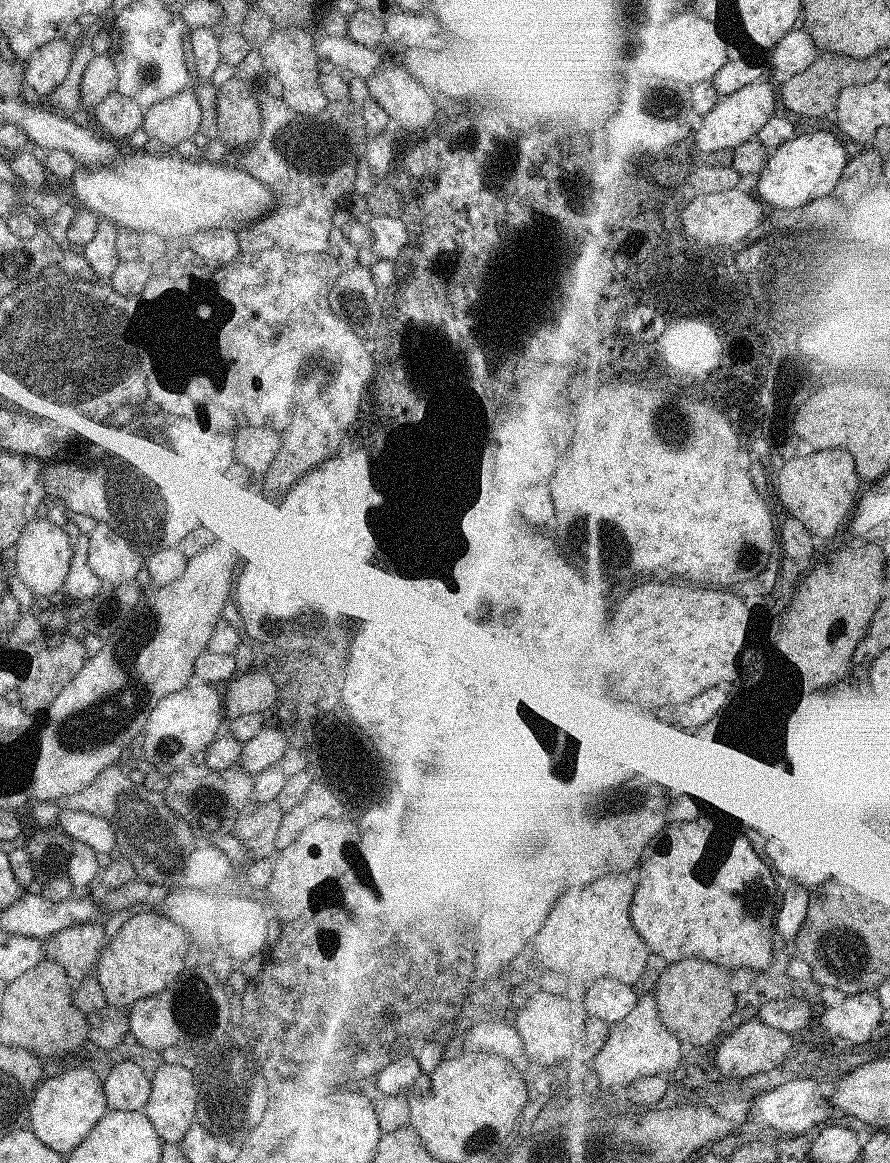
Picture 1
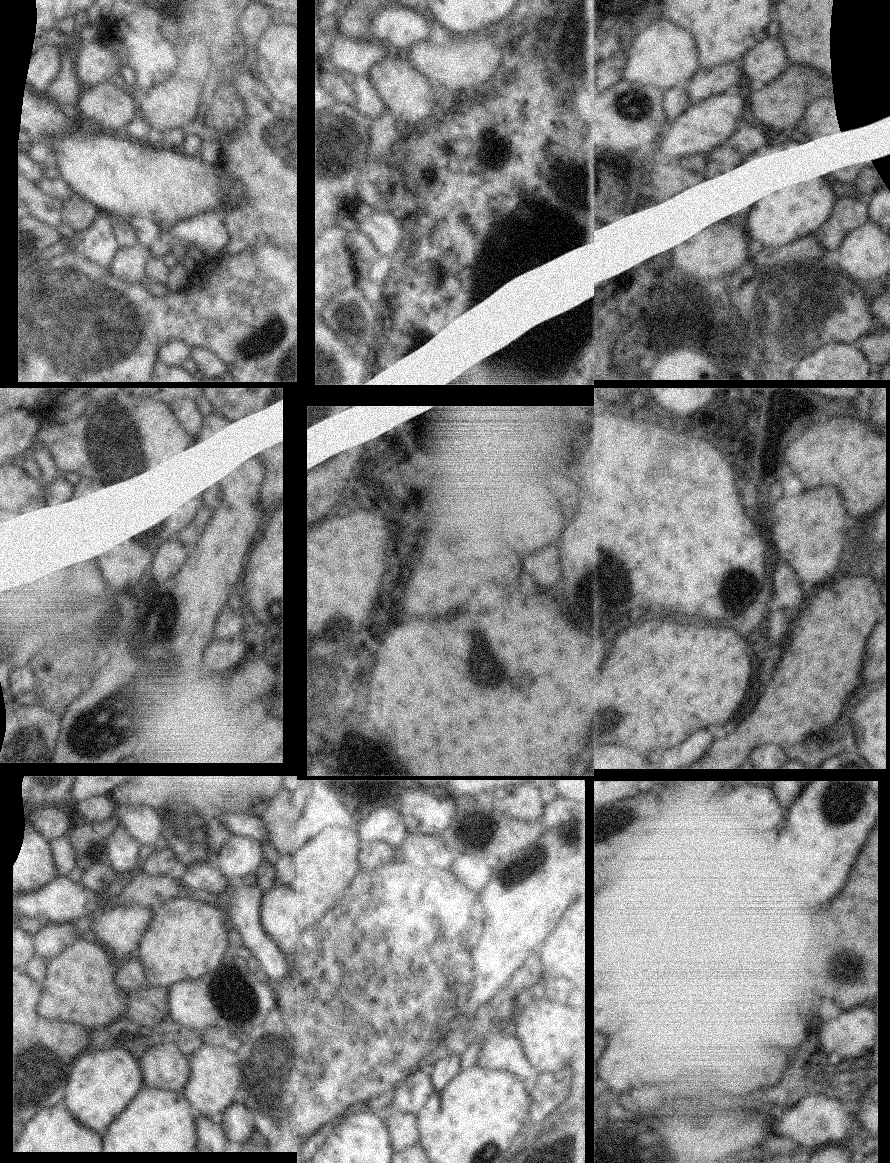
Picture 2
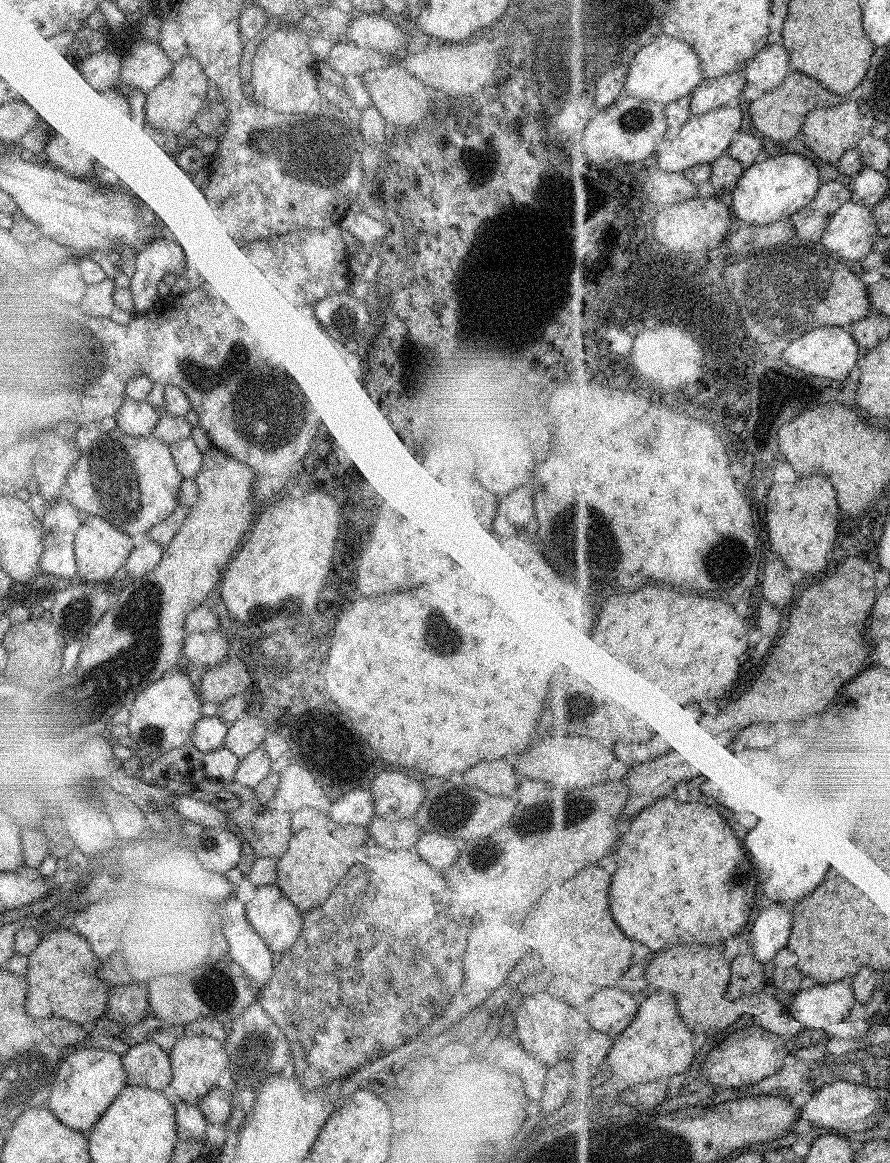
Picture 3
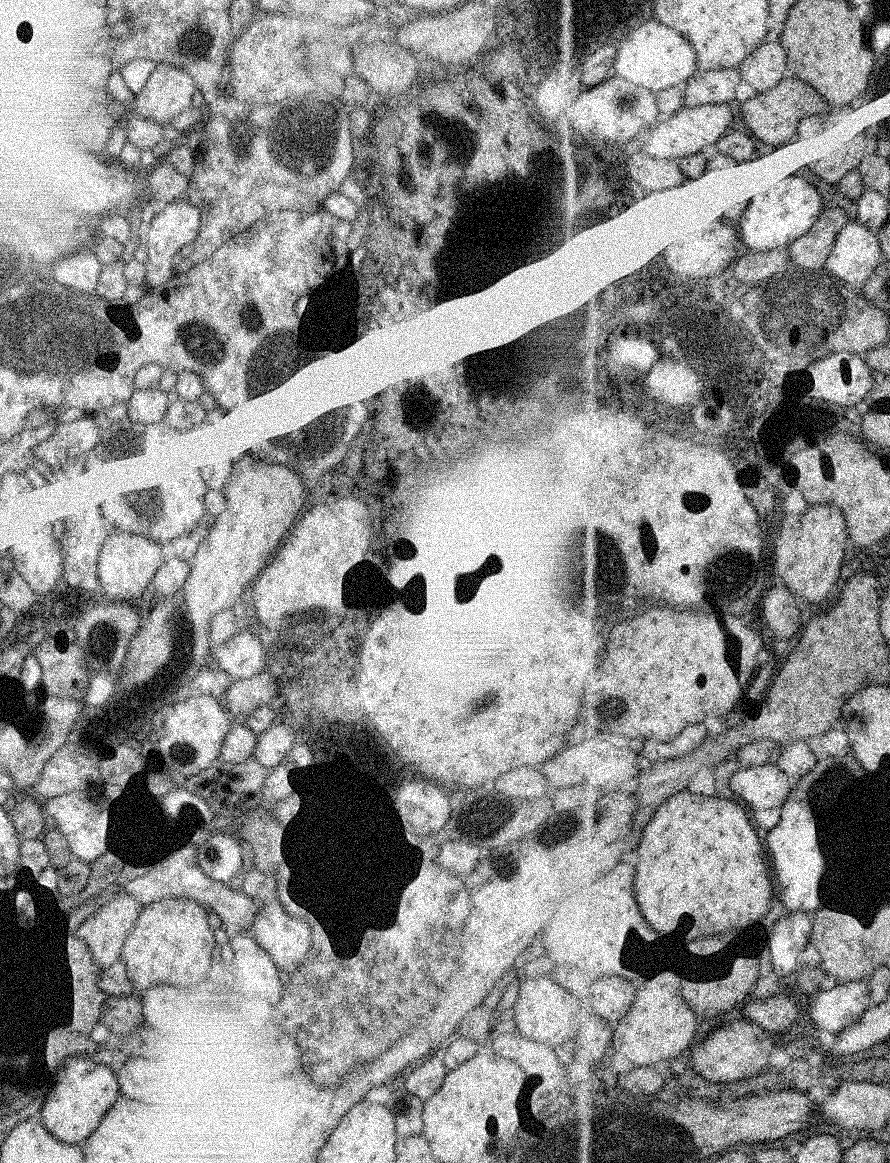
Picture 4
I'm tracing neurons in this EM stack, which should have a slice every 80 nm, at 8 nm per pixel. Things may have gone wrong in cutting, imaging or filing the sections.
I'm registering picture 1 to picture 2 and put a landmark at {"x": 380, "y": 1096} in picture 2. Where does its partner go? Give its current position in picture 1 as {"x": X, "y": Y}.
{"x": 366, "y": 1076}

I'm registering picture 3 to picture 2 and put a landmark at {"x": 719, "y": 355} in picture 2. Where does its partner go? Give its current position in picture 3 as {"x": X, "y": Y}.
{"x": 706, "y": 335}

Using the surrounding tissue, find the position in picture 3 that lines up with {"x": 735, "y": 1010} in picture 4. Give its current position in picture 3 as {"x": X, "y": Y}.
{"x": 736, "y": 1018}

